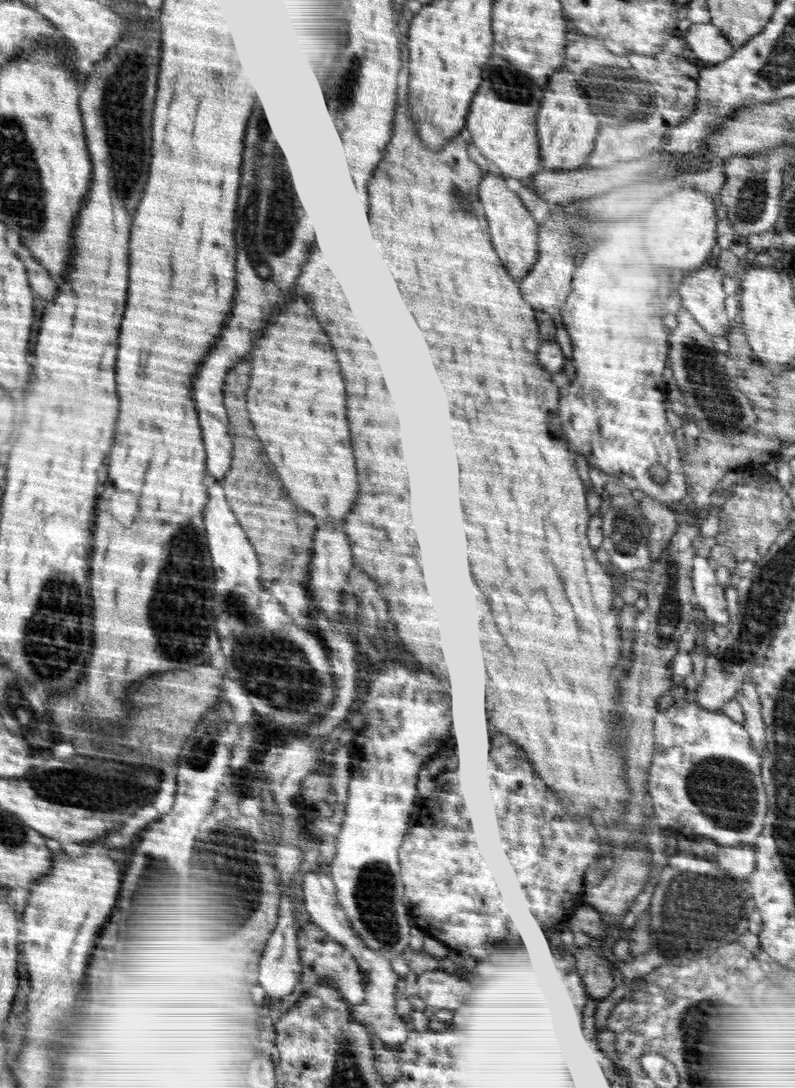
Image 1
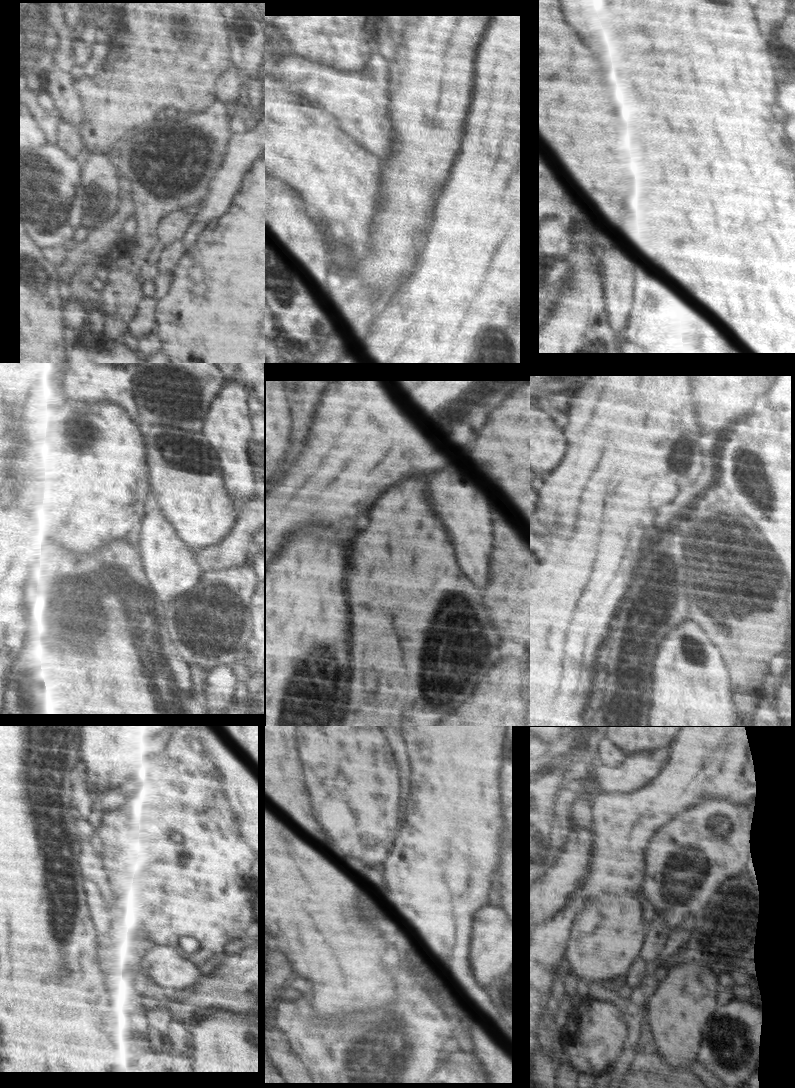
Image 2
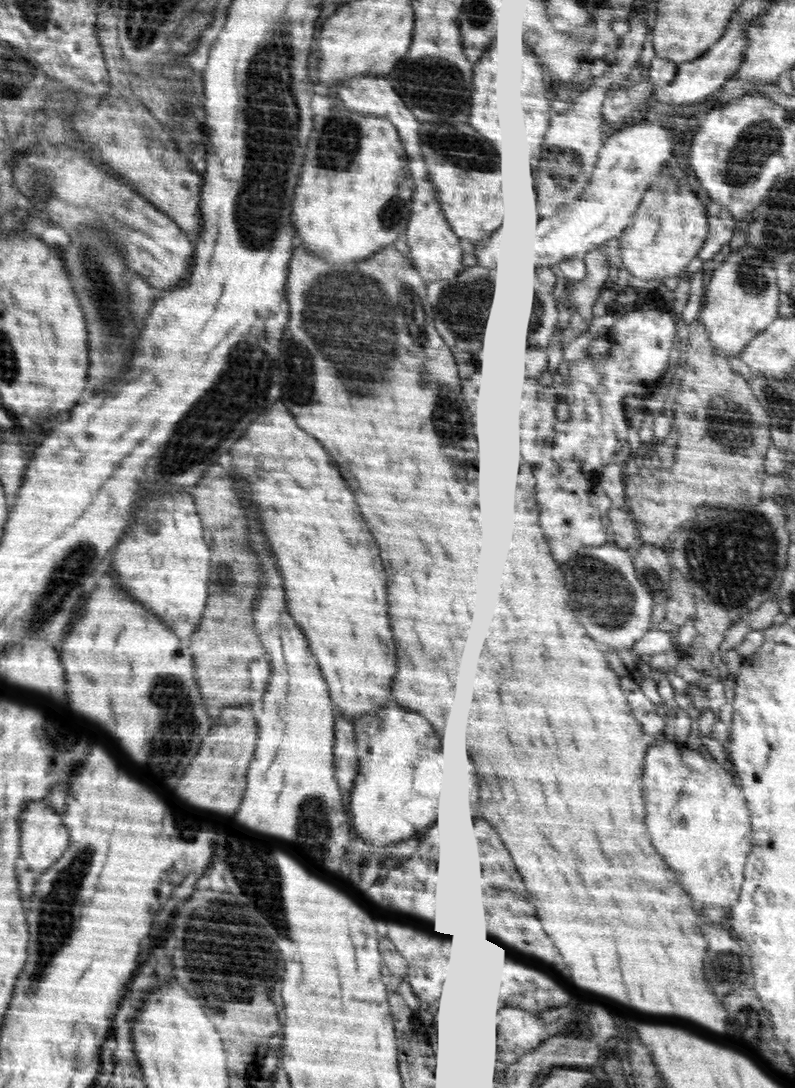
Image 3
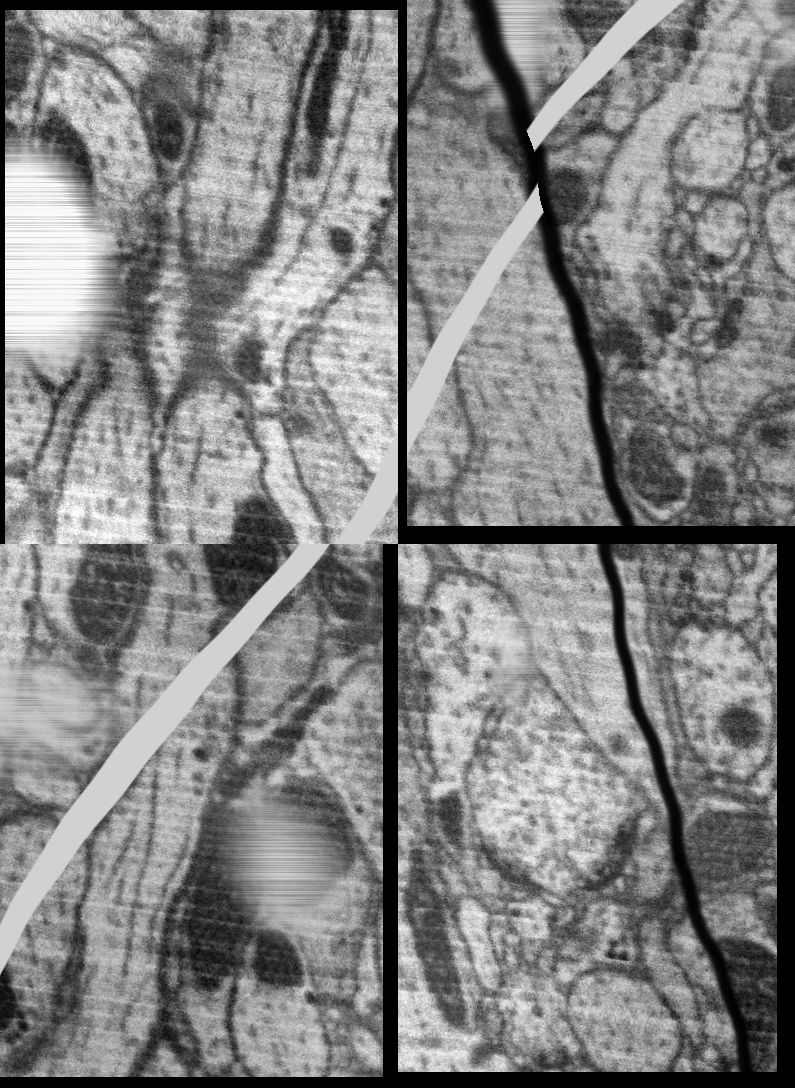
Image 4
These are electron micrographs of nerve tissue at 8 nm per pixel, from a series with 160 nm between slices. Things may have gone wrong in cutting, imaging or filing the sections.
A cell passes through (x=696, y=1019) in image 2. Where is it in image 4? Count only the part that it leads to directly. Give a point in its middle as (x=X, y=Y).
(x=792, y=218)

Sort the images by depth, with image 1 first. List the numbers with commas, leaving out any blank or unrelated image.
1, 4, 2, 3

